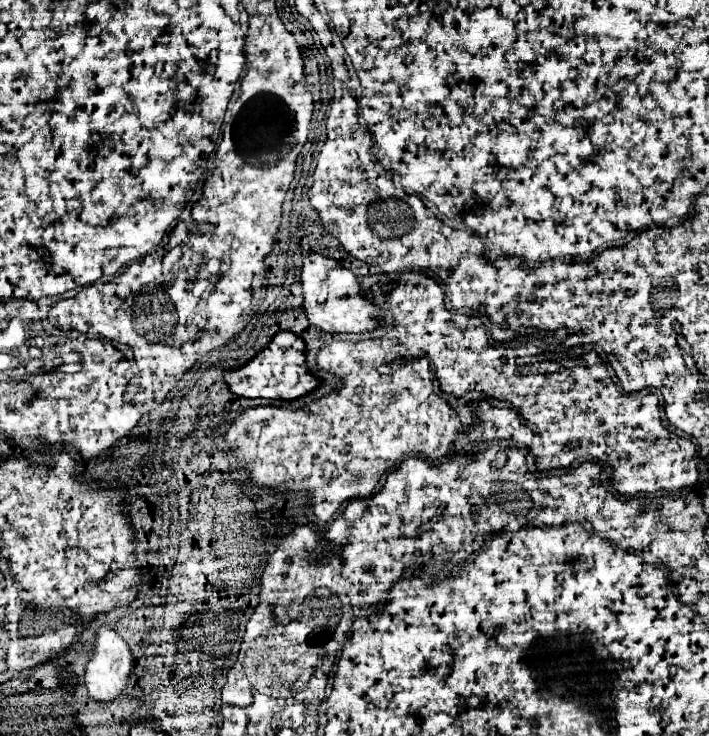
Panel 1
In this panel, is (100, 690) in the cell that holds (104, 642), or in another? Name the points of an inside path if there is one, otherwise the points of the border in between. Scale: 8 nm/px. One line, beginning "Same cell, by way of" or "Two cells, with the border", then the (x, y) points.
Same cell, by way of (106, 666)

